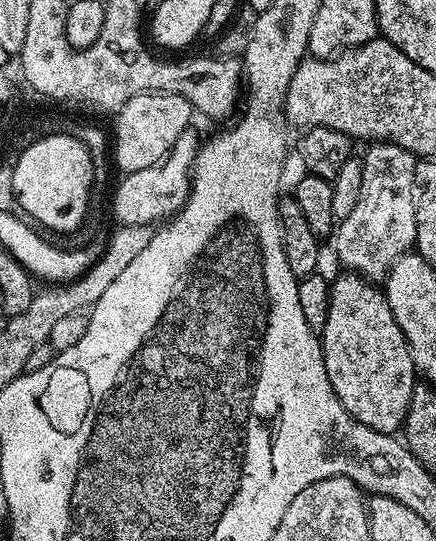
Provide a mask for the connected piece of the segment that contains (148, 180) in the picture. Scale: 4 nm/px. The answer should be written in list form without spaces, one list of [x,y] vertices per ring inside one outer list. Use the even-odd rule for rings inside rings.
[[[191,129],[184,130],[175,141],[174,148],[157,168],[139,170],[121,177],[112,198],[112,214],[116,218],[114,231],[117,234],[124,234],[124,230],[143,228],[146,234],[158,223],[171,219],[188,201],[188,191],[192,189],[192,167],[200,147],[200,139],[192,133]],[[136,182],[140,182],[140,186],[136,186]]]

